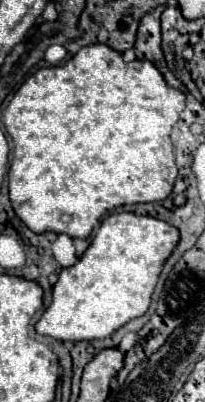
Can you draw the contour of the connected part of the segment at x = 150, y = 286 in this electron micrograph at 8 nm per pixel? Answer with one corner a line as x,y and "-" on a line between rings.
112,213
106,217
96,231
92,243
84,251
84,255
70,267
62,269
58,275
58,281
52,287
52,303
42,313
38,323
34,325
36,333
58,339
58,341
94,341
110,337
116,329
126,325
128,321
144,315
150,305
150,297
154,293
154,287
158,283
158,275
162,271
162,265
170,257
172,249
176,247
180,239
178,229
174,229
170,223
154,219
150,215
134,215
134,213

